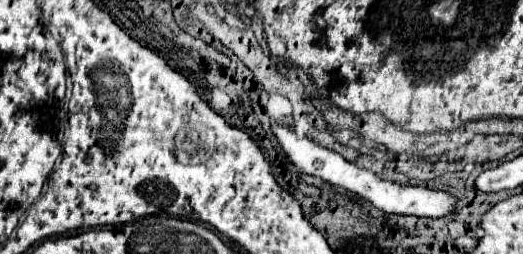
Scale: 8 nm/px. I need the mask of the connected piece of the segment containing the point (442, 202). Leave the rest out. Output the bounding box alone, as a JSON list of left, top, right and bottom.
[271,123,457,217]

